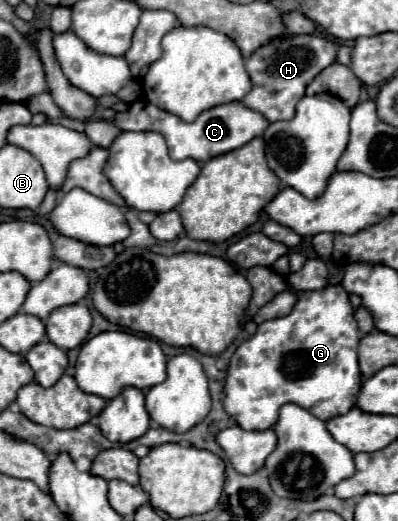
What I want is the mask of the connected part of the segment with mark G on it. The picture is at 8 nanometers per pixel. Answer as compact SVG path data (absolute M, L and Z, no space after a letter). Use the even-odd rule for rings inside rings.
M328 285L320 291L298 293L298 303L290 315L264 321L258 325L256 335L236 349L224 387L226 413L246 431L264 431L274 427L280 407L286 403L296 403L322 421L348 413L356 405L362 385L362 373L356 355L358 341L360 331L354 319L354 309L350 305L350 295L342 285Z

